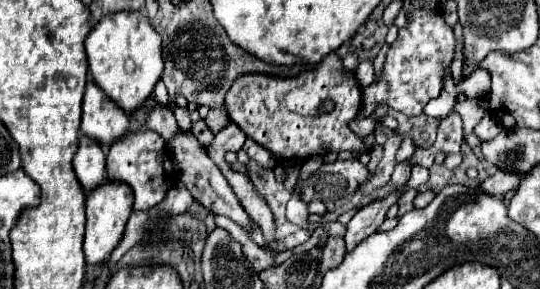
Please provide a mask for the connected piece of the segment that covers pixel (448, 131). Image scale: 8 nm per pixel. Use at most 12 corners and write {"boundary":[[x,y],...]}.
{"boundary":[[451,111],[431,151],[457,153],[463,143],[461,117]]}

